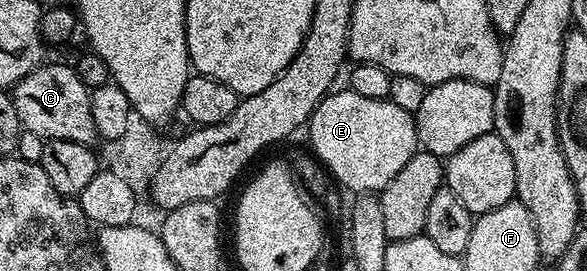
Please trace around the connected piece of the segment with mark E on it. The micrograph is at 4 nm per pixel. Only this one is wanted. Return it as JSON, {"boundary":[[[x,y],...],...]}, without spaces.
{"boundary":[[[349,89],[338,90],[331,90],[310,114],[309,150],[345,190],[347,187],[353,193],[381,193],[419,150],[413,114],[390,99],[360,97],[360,93]]]}

